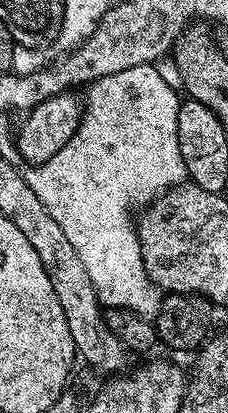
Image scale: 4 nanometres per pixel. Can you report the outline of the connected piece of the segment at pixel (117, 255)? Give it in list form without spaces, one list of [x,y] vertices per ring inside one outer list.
[[[151,63],[134,65],[134,69],[122,69],[122,73],[110,73],[110,77],[95,79],[87,84],[87,91],[88,96],[82,99],[80,124],[74,137],[70,137],[70,141],[66,141],[66,145],[50,157],[50,161],[39,164],[33,170],[36,172],[30,175],[31,186],[38,195],[38,201],[46,205],[46,213],[58,221],[70,245],[74,245],[101,304],[155,317],[162,292],[146,273],[132,207],[143,208],[157,195],[179,187],[188,179],[182,149],[178,149],[178,109],[182,99],[177,88],[166,85],[159,66]]]

